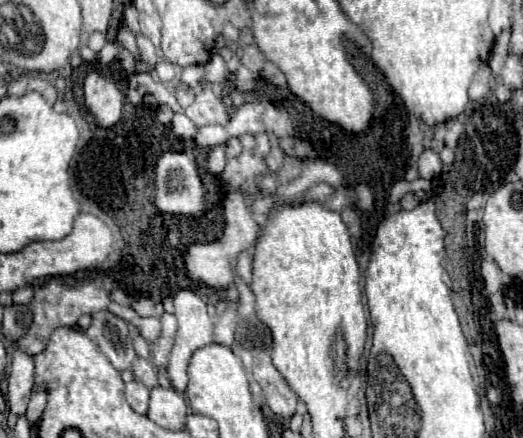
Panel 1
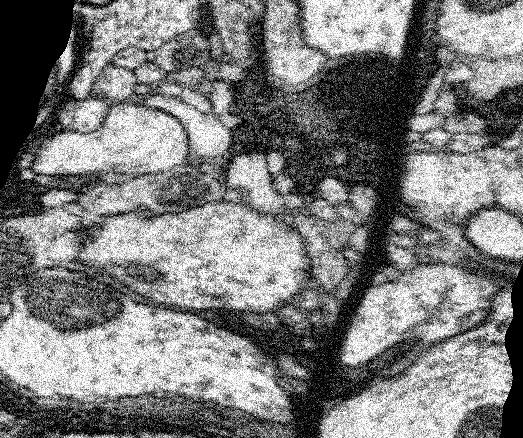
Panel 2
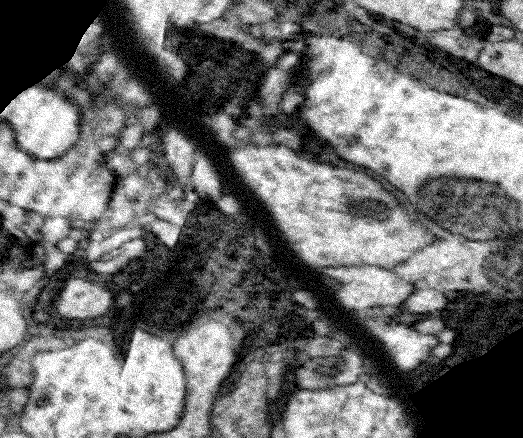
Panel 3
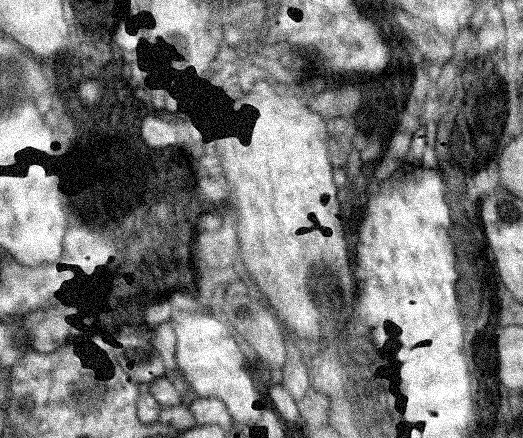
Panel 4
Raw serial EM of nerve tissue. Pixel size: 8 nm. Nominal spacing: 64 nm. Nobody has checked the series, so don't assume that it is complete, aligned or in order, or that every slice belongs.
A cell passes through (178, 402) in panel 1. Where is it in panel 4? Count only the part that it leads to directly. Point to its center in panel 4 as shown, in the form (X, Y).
(181, 418)

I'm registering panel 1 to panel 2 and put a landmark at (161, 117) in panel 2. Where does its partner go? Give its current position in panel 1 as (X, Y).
(189, 366)

